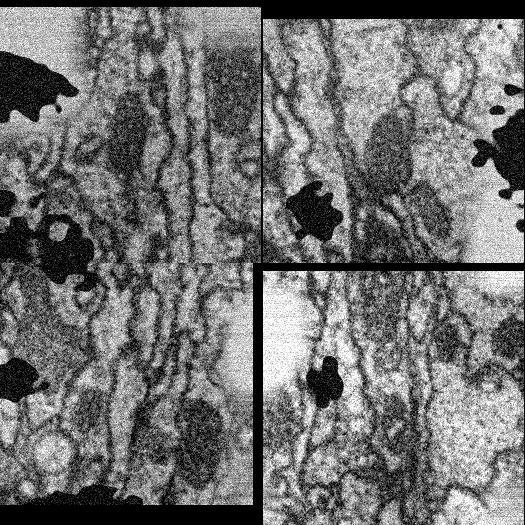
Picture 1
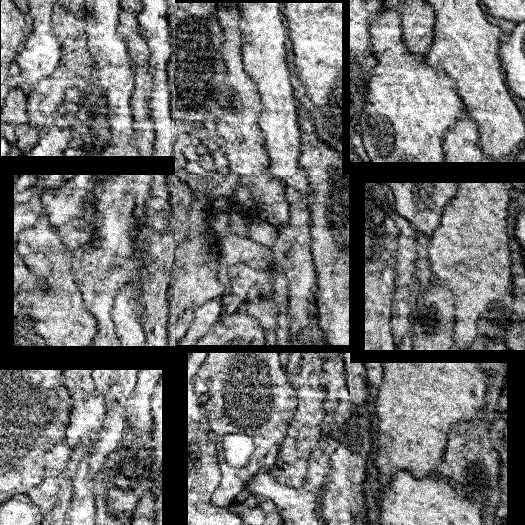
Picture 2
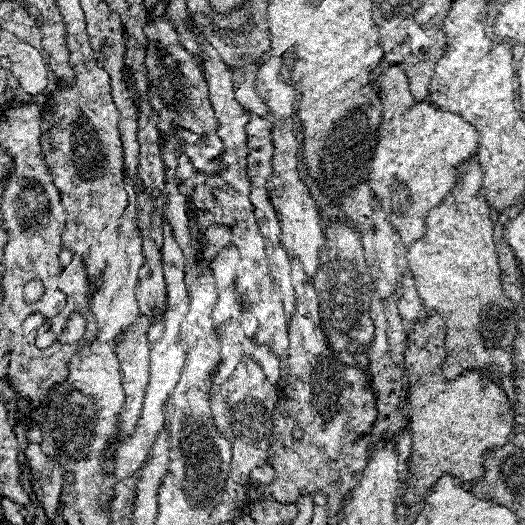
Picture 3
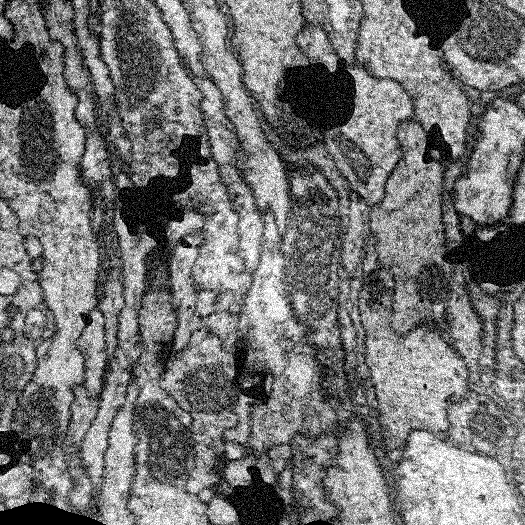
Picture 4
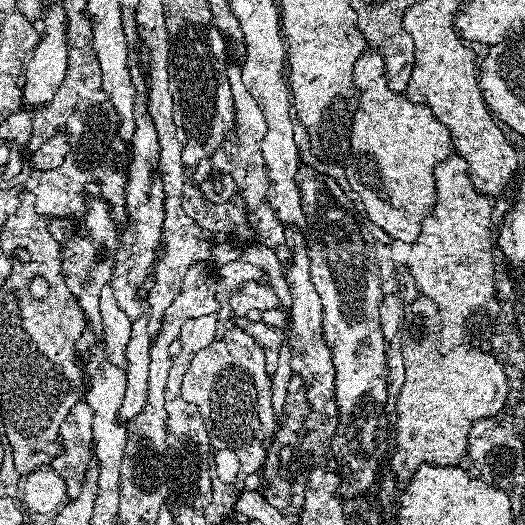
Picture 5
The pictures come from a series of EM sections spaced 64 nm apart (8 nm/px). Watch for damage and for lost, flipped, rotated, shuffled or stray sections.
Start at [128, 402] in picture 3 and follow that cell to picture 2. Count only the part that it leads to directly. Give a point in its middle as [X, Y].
[129, 326]

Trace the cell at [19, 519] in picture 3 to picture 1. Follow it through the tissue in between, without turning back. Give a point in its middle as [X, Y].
[28, 488]

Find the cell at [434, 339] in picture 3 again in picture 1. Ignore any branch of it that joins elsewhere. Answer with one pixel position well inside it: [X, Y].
[470, 420]

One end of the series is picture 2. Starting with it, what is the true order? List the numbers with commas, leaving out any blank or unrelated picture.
2, 5, 1, 4, 3

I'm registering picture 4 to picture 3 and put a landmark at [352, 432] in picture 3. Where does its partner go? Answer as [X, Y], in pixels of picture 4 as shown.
[320, 380]

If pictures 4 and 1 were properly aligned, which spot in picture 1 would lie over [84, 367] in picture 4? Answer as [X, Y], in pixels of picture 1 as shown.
[134, 350]

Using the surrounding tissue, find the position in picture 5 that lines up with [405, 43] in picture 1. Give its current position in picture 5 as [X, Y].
[352, 30]

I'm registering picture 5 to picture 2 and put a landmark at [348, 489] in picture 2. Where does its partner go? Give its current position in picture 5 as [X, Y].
[328, 509]

